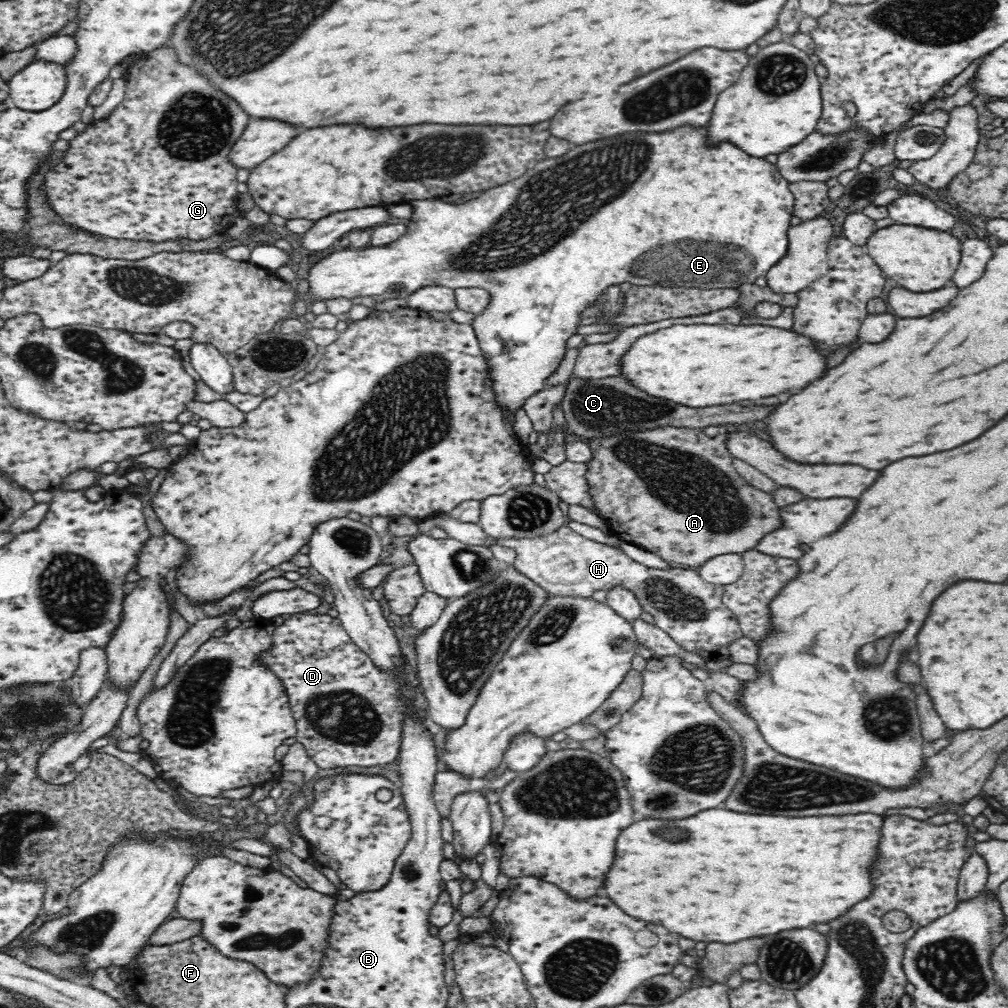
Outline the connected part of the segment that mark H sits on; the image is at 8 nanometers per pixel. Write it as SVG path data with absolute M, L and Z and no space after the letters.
M567 524L556 528L554 532L542 534L542 536L520 536L514 538L492 538L487 546L490 548L496 544L507 544L516 551L513 566L522 574L530 577L536 584L540 584L550 592L550 596L566 596L570 598L592 599L596 590L628 590L634 593L642 610L652 614L653 624L662 629L675 644L680 645L684 651L698 654L703 660L720 660L729 657L728 646L743 635L740 624L734 613L723 603L723 585L706 582L696 569L684 566L673 566L669 568L650 568L630 558L622 549L601 544L588 538L582 537Z

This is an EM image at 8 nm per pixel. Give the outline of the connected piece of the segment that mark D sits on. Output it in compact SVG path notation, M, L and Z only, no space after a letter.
M305 612L291 614L288 620L284 620L282 625L276 627L274 632L274 652L270 652L265 664L269 664L269 668L272 668L282 679L282 683L284 683L284 689L286 689L289 698L289 705L297 722L297 732L294 736L296 737L296 742L304 745L307 756L313 762L316 762L316 765L320 768L328 769L336 768L336 766L338 768L344 768L344 766L366 766L368 768L368 766L384 766L384 764L394 763L402 754L401 746L404 743L404 728L408 726L408 722L422 723L428 721L428 701L424 695L422 685L417 682L418 676L414 672L414 666L410 666L408 658L400 652L398 663L391 669L381 668L368 653L364 653L357 644L354 644L338 617L333 618L327 614L314 615Z

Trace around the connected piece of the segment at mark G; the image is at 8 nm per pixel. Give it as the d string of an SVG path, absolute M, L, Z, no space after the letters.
M151 50L146 53L138 53L125 65L125 97L124 100L105 119L94 120L87 125L84 132L78 133L74 140L70 140L70 148L63 152L63 158L58 165L55 165L50 172L44 176L44 186L42 194L44 205L59 217L59 222L75 228L90 232L92 235L100 235L110 239L124 239L133 241L150 241L151 243L165 243L167 240L188 239L194 242L203 241L213 234L225 234L239 214L237 208L238 186L237 172L232 167L229 160L229 153L232 146L240 139L245 131L250 118L242 114L240 106L234 104L234 100L222 96L222 94L212 94L218 92L216 88L210 88L198 72L190 72L190 68L182 68L178 60L174 60L174 52L168 50Z

